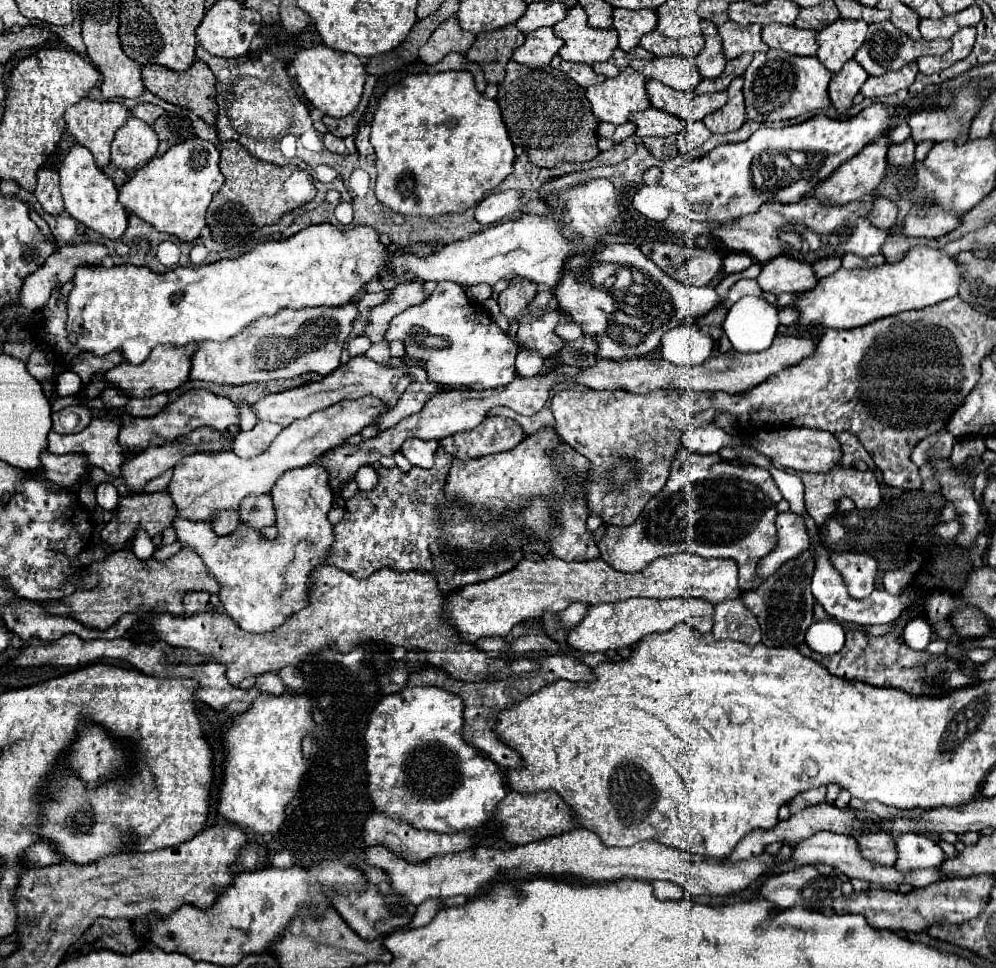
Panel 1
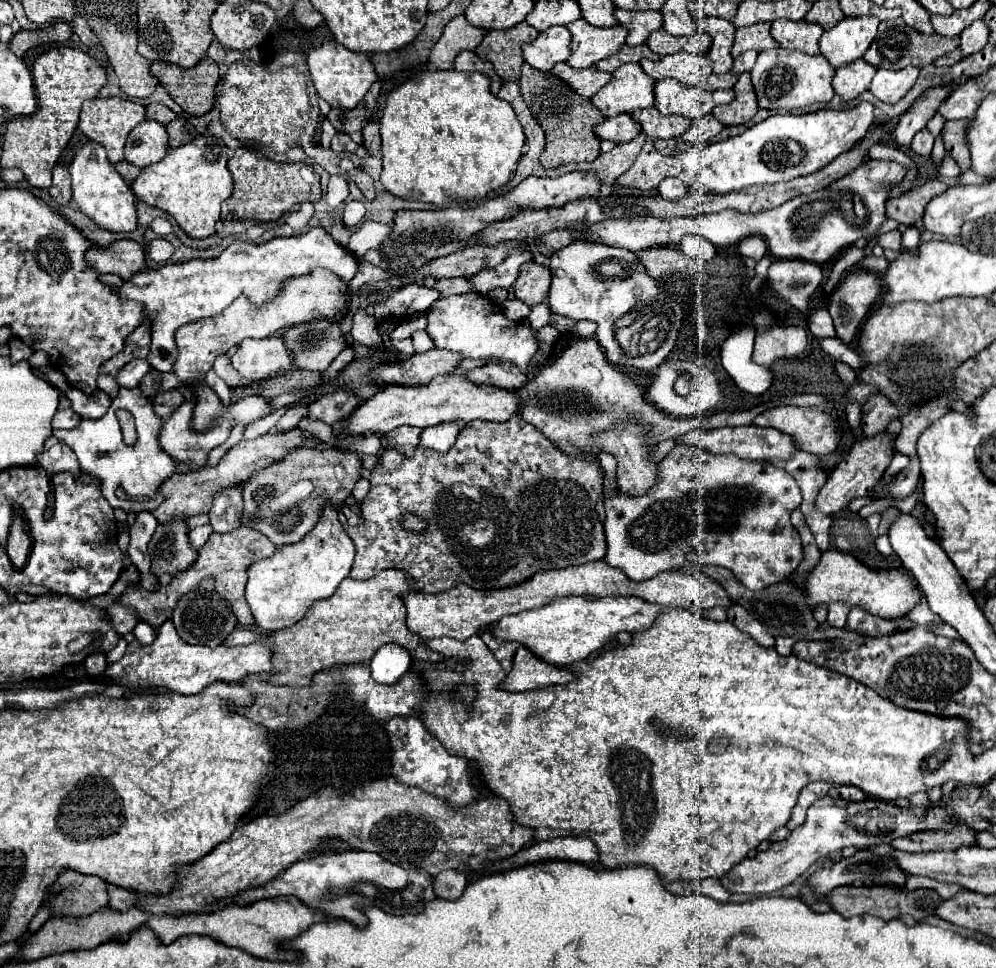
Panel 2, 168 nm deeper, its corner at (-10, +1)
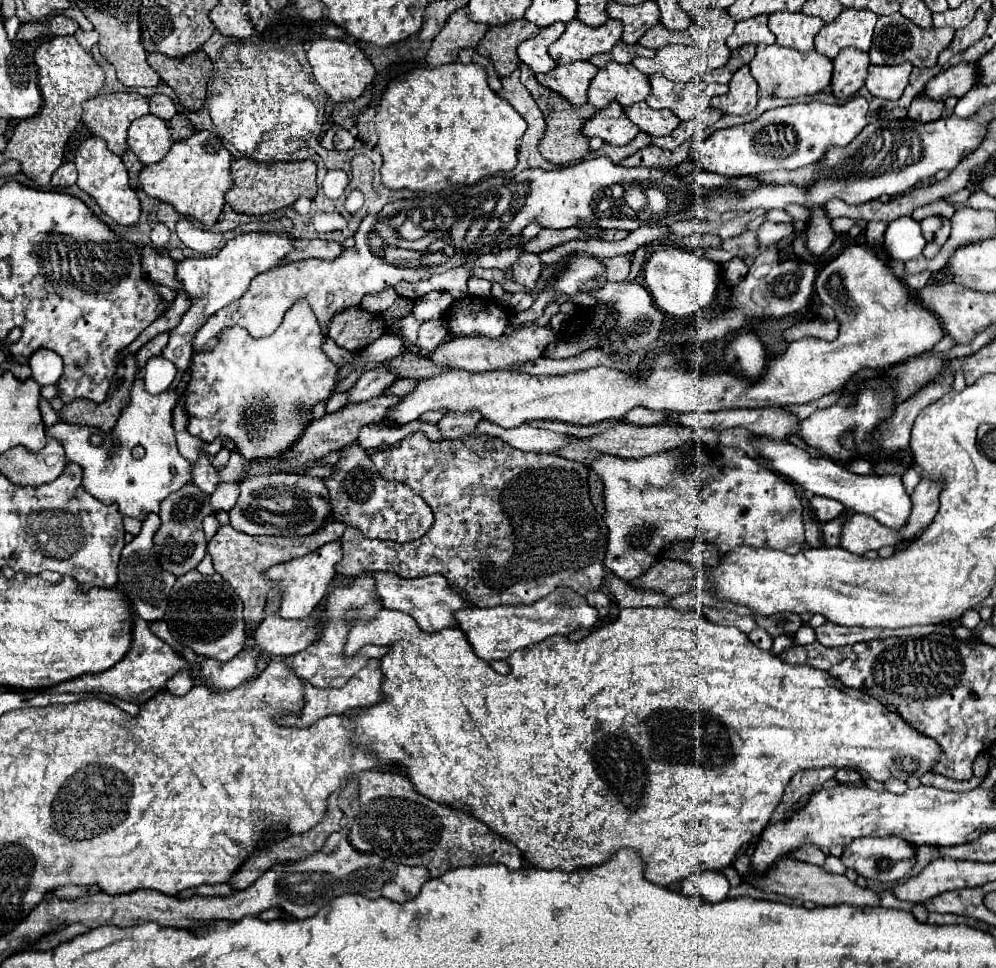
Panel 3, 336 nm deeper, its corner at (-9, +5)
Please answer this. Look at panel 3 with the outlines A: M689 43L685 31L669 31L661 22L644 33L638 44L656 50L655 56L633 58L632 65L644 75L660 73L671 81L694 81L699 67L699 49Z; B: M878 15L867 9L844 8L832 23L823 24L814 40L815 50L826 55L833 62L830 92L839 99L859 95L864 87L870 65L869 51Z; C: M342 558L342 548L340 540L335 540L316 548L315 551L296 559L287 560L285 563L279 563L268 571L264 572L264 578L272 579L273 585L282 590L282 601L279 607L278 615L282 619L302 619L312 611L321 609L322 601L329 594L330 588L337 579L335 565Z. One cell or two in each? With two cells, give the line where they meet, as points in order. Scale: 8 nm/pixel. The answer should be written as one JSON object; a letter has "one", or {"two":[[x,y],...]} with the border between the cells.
{"A":{"two":[[684,45],[669,43],[655,49]]},"B":{"two":[[867,52],[854,47],[844,47],[831,59]]},"C":"one"}

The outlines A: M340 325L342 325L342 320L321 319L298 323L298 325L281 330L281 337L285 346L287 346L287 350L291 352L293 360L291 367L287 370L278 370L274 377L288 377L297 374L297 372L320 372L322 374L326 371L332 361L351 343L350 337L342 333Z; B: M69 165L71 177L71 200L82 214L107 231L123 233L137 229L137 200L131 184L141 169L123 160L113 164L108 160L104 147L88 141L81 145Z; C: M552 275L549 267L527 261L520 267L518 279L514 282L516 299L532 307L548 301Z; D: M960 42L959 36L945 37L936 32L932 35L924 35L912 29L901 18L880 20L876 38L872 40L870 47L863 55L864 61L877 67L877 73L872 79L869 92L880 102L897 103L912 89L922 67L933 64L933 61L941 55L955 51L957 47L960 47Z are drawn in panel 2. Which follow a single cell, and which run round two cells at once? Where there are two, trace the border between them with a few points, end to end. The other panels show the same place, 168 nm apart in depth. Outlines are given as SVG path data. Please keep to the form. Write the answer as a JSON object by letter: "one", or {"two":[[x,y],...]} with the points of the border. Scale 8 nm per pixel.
{"A":"one","B":{"two":[[115,164],[115,170],[130,186]]},"C":"one","D":{"two":[[920,68],[915,65],[909,65],[897,70],[877,69]]}}

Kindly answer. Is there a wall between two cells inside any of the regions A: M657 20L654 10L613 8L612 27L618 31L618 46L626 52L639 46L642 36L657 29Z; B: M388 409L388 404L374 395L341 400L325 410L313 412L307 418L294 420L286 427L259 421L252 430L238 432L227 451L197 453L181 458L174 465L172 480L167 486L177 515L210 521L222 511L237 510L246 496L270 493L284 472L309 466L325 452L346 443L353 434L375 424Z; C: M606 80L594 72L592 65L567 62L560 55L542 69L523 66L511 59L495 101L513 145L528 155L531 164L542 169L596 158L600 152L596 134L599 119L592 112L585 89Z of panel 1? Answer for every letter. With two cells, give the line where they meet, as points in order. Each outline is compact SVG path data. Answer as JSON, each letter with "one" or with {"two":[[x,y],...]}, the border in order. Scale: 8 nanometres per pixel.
{"A":"one","B":{"two":[[285,427],[268,448],[257,455],[242,457],[229,448]]},"C":{"two":[[549,64],[551,67],[565,73],[584,89]]}}

